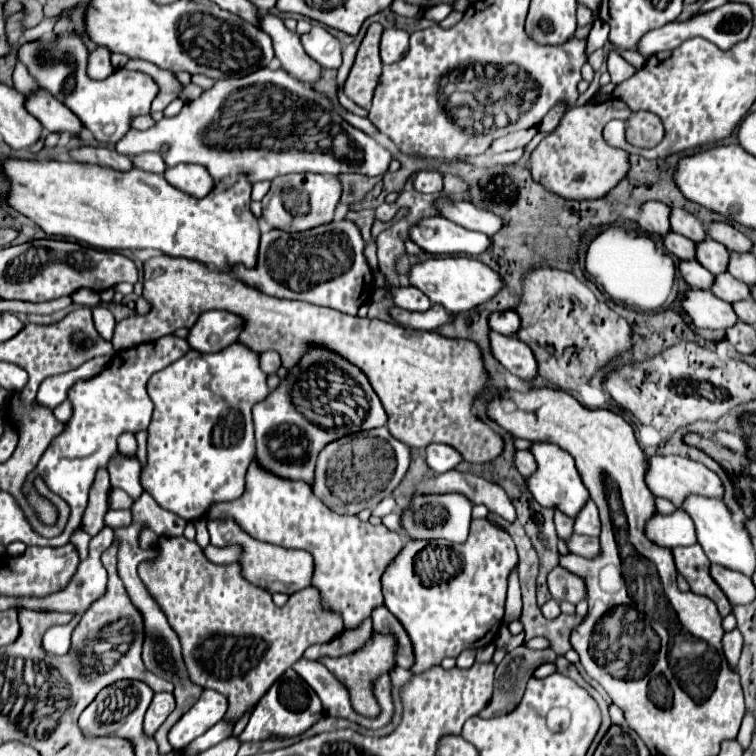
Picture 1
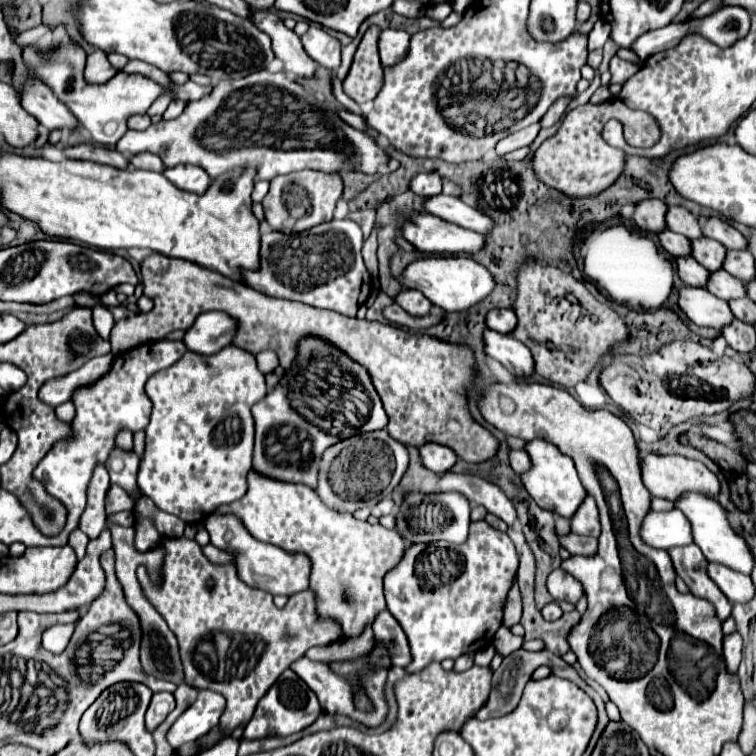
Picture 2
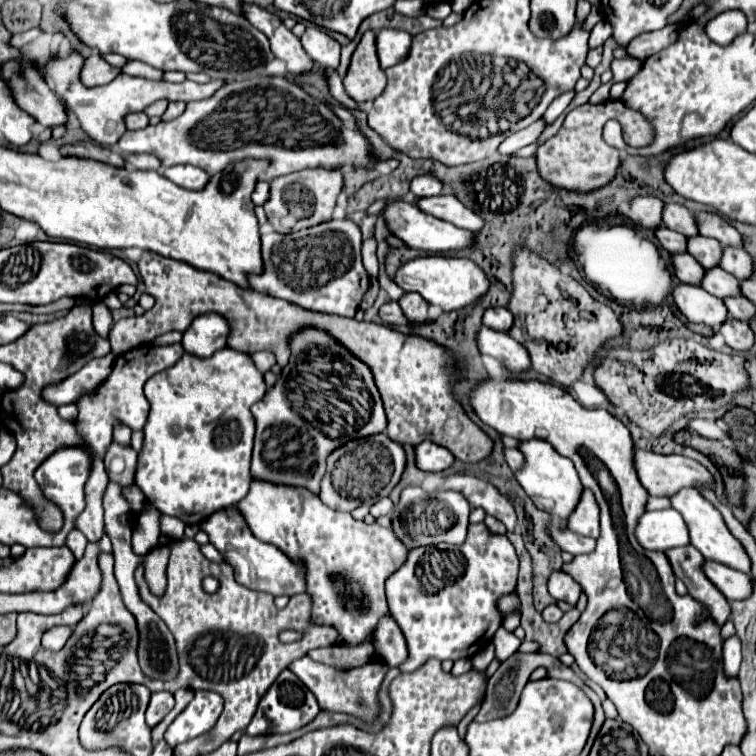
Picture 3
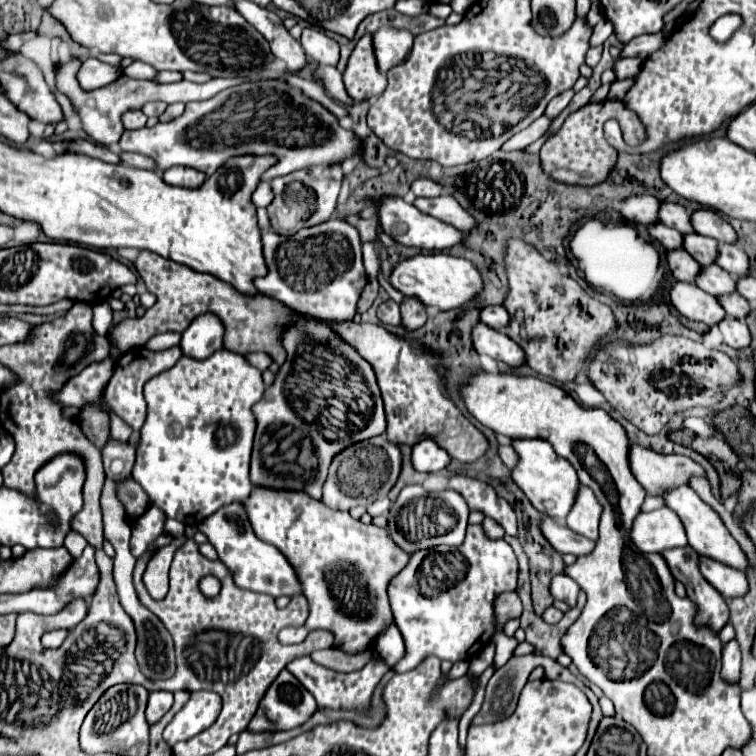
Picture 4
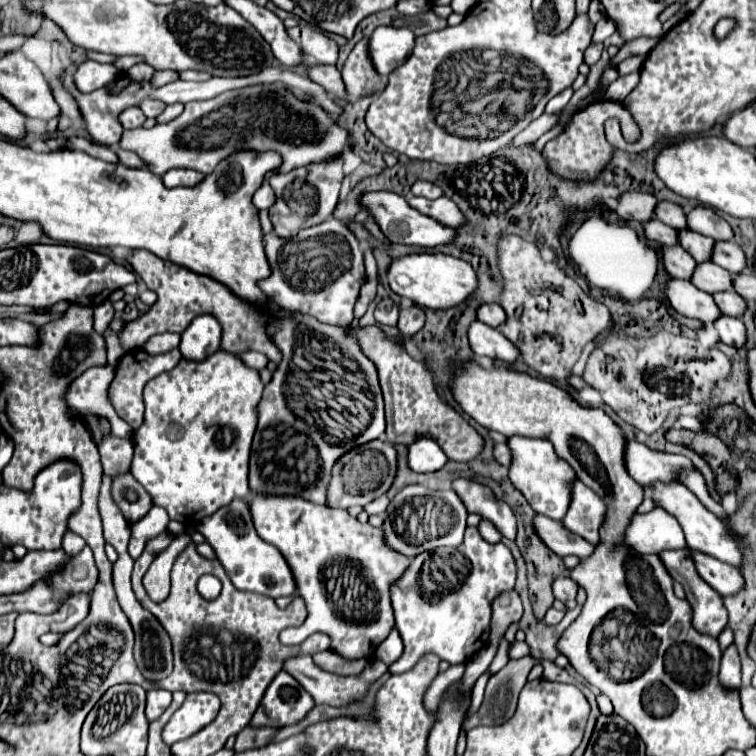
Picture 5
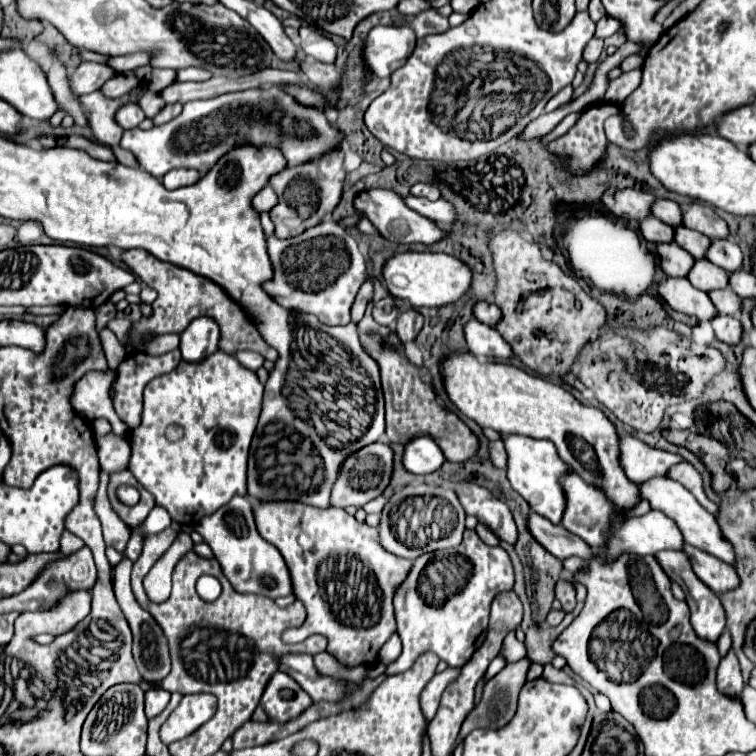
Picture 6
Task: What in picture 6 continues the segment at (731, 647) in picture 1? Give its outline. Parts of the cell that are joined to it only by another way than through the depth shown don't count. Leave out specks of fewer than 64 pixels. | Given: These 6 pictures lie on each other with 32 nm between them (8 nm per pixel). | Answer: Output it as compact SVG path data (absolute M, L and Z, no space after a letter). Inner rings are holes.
M730 650L730 654L726 654L720 662L718 668L718 690L728 694L728 696L740 696L744 682L742 682L742 674L740 674L740 664L738 658L734 654L734 650Z

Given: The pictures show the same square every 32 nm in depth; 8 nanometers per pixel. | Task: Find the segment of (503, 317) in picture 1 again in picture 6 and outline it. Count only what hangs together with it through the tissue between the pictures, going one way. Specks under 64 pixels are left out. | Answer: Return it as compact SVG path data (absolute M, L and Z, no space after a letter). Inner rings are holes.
M478 302L478 304L474 306L474 316L476 316L480 322L484 322L484 324L494 326L494 324L498 324L498 320L502 320L502 310L500 310L496 304Z

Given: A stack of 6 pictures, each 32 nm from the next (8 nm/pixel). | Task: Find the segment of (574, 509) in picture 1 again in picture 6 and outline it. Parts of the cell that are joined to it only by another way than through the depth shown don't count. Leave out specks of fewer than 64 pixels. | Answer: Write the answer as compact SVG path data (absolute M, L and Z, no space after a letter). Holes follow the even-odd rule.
M502 434L502 438L508 450L508 480L512 488L524 496L534 512L550 518L554 524L560 524L562 512L566 510L566 492L562 492L560 478L570 472L568 464L560 460L550 440L534 440L520 434Z

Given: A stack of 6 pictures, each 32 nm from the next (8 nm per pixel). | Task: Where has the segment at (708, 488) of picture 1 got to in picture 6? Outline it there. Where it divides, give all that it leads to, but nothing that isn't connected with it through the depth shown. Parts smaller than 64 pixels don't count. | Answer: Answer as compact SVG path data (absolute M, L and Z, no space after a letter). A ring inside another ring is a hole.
M634 436L620 438L620 464L626 476L636 484L652 480L654 476L668 476L668 470L680 462L684 462L682 456L650 448Z

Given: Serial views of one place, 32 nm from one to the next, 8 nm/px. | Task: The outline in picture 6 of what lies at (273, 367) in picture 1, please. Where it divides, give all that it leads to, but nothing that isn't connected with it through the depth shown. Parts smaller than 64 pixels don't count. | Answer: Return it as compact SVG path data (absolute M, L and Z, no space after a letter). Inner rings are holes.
M238 352L234 354L238 358L238 362L250 370L258 370L264 364L264 358L258 356L258 352Z

